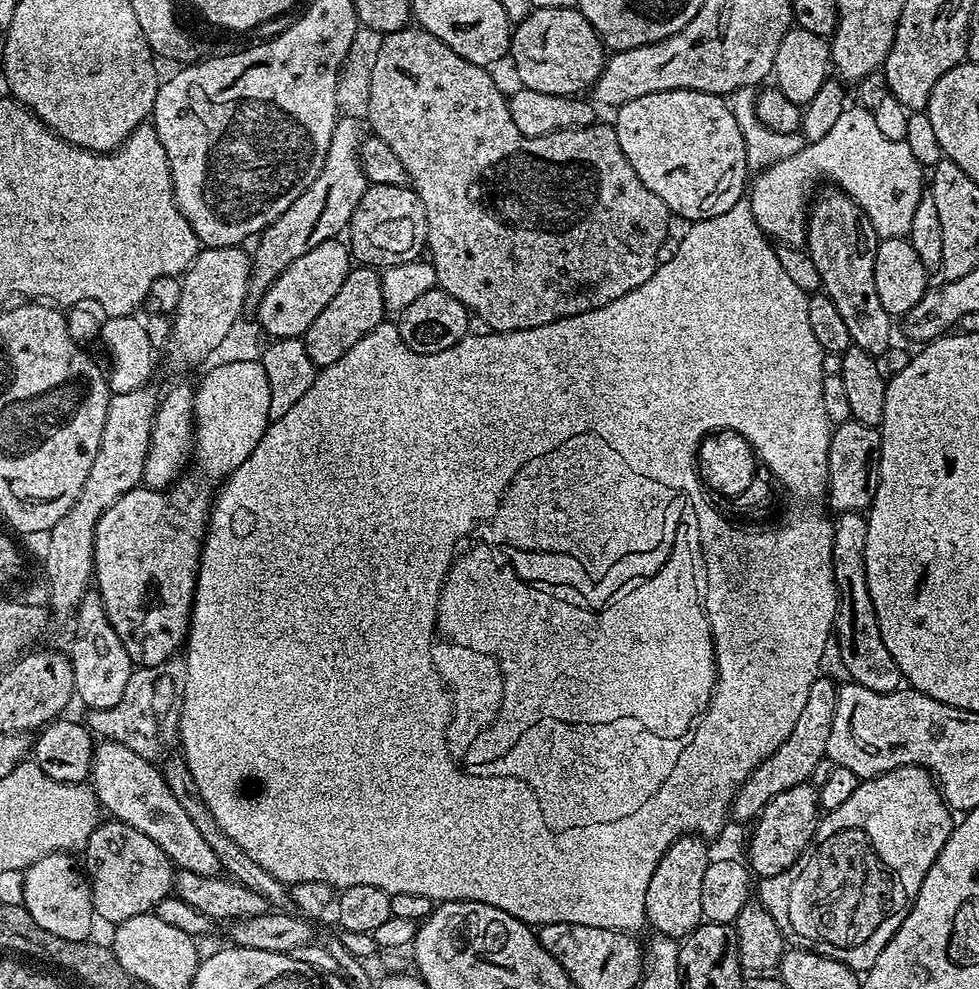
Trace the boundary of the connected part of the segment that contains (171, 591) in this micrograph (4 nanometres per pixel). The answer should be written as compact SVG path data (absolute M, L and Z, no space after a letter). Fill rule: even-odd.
M259 359L246 362L229 362L225 365L211 365L208 370L209 372L201 378L200 385L198 383L195 385L192 397L194 468L196 464L196 472L200 476L181 475L180 479L167 490L147 486L130 490L126 494L122 494L122 498L118 498L118 502L114 502L114 506L110 506L110 510L106 510L106 514L102 514L102 518L96 527L94 562L92 563L94 588L95 591L100 593L102 602L106 606L106 614L110 618L110 626L114 626L114 634L118 634L118 638L122 638L122 646L126 646L126 654L130 654L133 665L141 668L158 666L162 662L166 662L171 656L175 656L181 651L182 645L188 639L188 625L192 619L192 599L196 593L196 575L200 569L200 549L208 530L210 513L214 503L213 493L208 493L208 480L220 482L231 476L234 470L238 470L238 466L242 466L242 462L246 462L246 458L250 458L250 454L254 454L254 446L258 446L258 442L262 442L262 434L266 434L270 423L268 418L270 414L270 383L266 376L266 370Z

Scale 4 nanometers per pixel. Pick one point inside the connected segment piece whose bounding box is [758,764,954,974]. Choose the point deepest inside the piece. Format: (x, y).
(848, 896)

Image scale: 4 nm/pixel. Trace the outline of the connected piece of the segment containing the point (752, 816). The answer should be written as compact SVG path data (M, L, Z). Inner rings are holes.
M821 674L810 686L810 695L806 697L806 707L798 717L794 730L790 730L790 738L770 754L749 776L747 784L740 787L735 800L732 801L730 816L735 820L755 821L763 812L765 806L775 796L790 790L799 784L807 784L813 778L816 767L825 763L830 742L830 730L834 730L834 712L838 706L838 684L832 681L828 674Z

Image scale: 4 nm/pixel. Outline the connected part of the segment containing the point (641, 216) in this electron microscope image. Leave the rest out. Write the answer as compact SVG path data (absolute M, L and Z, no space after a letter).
M409 26L403 28L400 32L389 32L383 37L381 48L377 52L376 61L372 66L372 75L369 78L369 100L366 120L372 123L371 131L375 135L382 138L382 142L386 142L390 148L398 156L398 162L402 164L408 175L408 184L412 191L418 194L418 198L422 202L422 206L426 210L426 222L428 223L428 246L427 255L430 254L430 263L434 273L435 283L446 294L454 294L454 298L458 298L458 302L462 302L468 307L469 313L473 317L481 316L489 325L487 326L493 332L517 332L518 330L530 330L534 326L546 326L555 320L562 318L570 318L574 314L586 314L590 310L598 310L602 306L606 306L610 302L614 302L614 298L622 298L622 294L630 294L630 290L634 290L638 286L642 286L642 282L646 282L646 278L650 278L650 274L654 274L654 270L658 264L657 253L658 246L670 234L668 228L668 219L670 213L666 202L662 202L662 198L658 198L658 194L654 194L654 190L650 190L642 182L642 178L638 178L638 174L634 174L634 166L630 166L630 162L626 162L626 154L622 154L622 146L618 146L618 134L615 127L611 123L603 124L597 122L586 126L585 128L563 128L557 132L551 132L545 136L524 136L522 130L518 130L518 126L514 126L514 122L508 113L508 102L505 93L500 93L498 85L492 81L492 76L487 67L471 64L466 58L462 58L458 54L454 54L454 50L450 50L450 46L443 44L438 38L434 38L430 33L424 31L419 26Z

